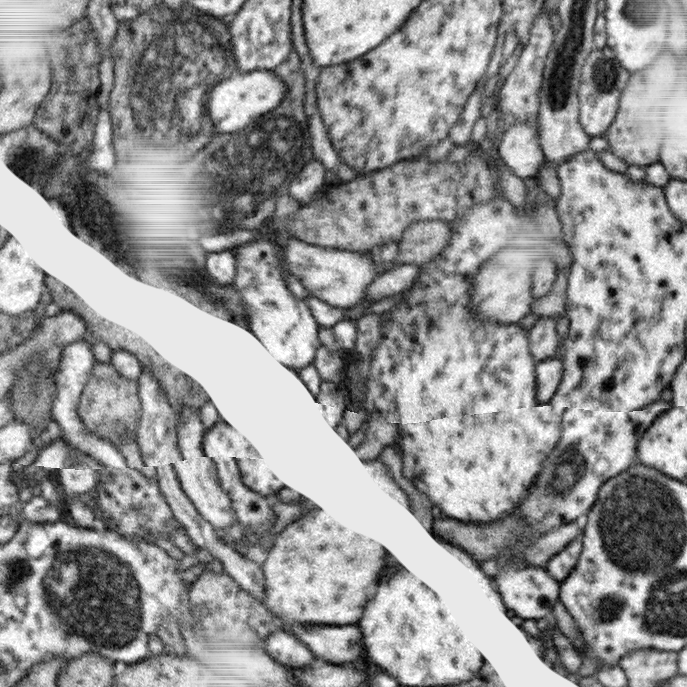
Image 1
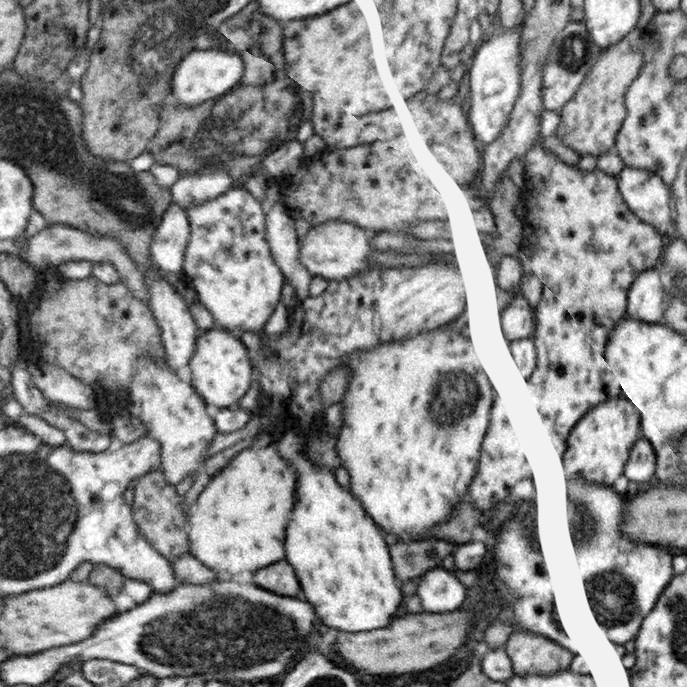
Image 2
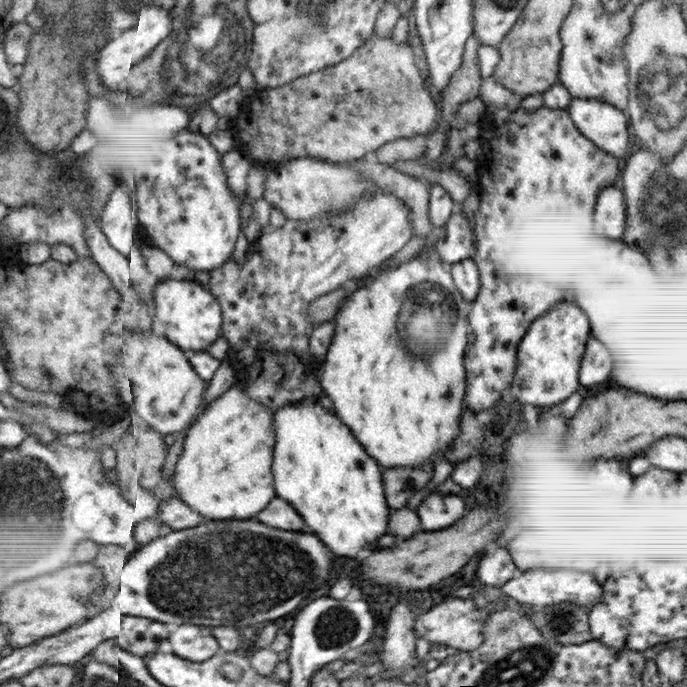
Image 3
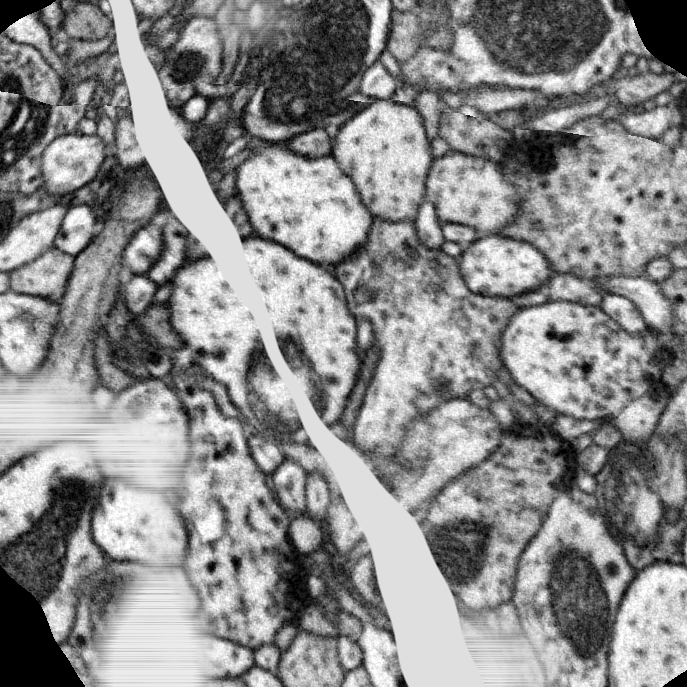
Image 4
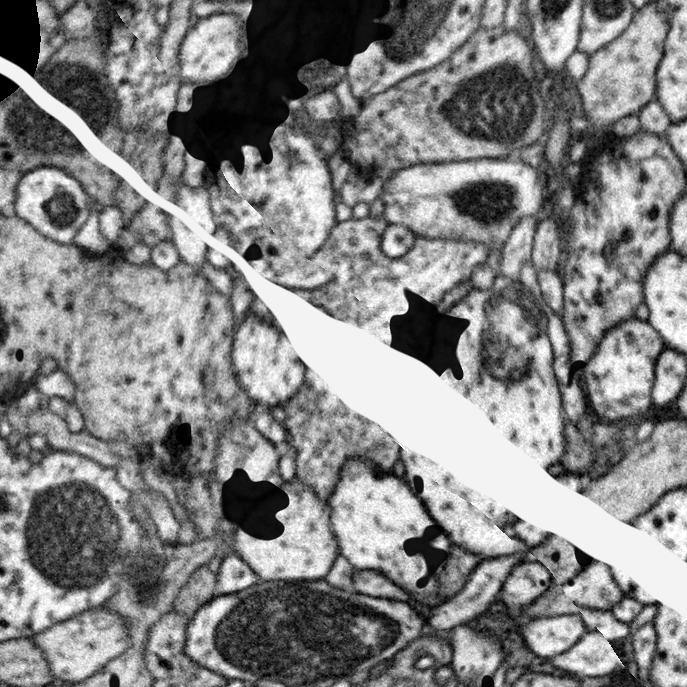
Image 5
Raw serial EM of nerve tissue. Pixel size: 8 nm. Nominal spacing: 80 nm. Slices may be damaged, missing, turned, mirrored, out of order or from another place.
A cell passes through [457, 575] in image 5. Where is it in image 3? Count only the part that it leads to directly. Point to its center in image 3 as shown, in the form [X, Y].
[400, 483]

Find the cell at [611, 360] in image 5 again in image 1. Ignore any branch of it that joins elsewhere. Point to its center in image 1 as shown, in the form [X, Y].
[675, 440]

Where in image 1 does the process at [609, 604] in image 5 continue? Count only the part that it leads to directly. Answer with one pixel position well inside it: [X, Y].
[644, 671]

